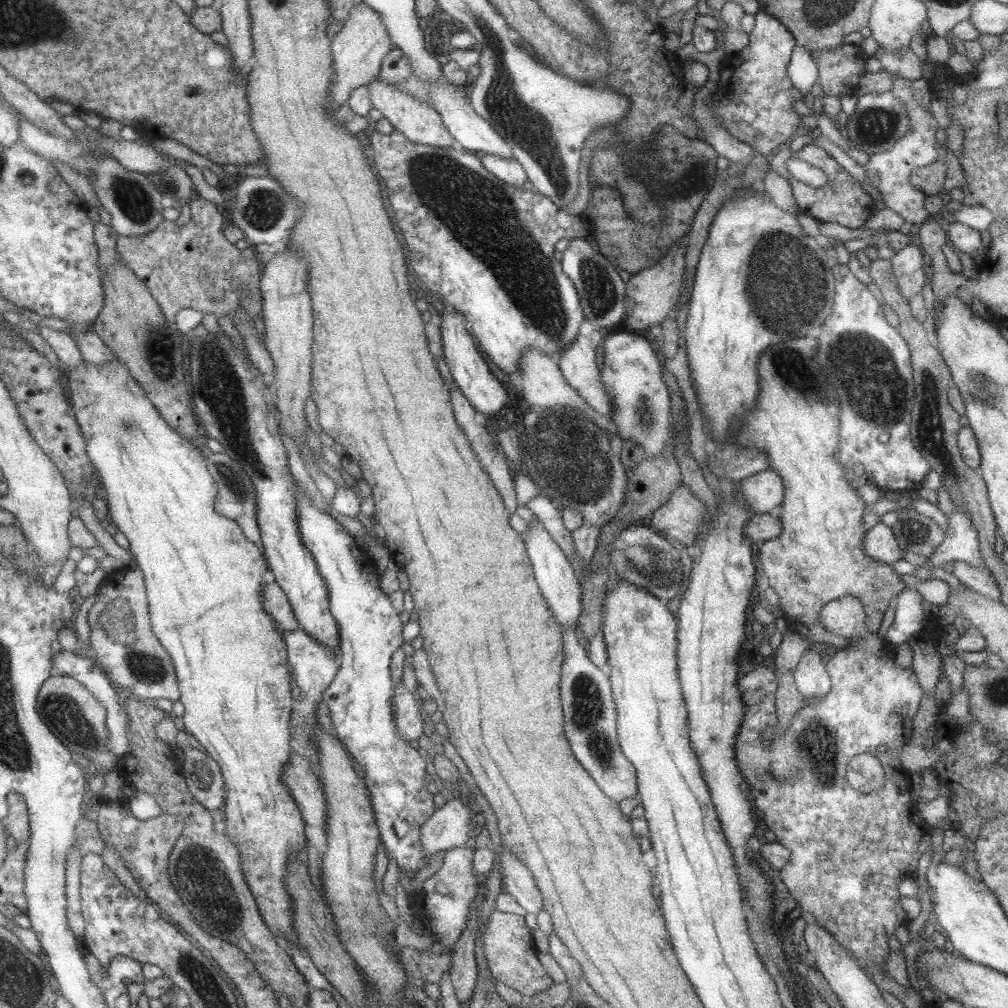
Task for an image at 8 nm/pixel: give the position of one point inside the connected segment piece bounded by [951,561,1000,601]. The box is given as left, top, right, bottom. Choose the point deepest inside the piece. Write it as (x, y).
(980, 580)

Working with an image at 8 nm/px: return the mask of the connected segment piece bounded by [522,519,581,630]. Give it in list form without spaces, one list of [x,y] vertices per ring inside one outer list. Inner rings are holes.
[[[539,520],[529,524],[523,532],[522,541],[526,550],[526,555],[530,560],[532,571],[540,588],[541,594],[548,604],[548,609],[552,612],[556,623],[563,629],[571,627],[573,630],[576,625],[576,618],[580,613],[580,592],[579,581],[573,575],[573,569],[563,552],[551,539]]]

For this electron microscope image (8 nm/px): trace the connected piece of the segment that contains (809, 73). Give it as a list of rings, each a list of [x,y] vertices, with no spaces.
[[[796,46],[790,54],[790,61],[785,69],[787,78],[801,94],[807,94],[817,78],[817,65],[810,59],[809,50]]]

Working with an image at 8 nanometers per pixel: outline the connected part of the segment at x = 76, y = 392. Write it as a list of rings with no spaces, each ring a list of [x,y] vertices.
[[[115,357],[112,361],[107,362],[107,364],[104,364],[103,366],[97,366],[96,364],[91,364],[90,362],[81,361],[74,369],[69,369],[65,373],[65,379],[67,383],[66,389],[67,393],[69,394],[69,401],[73,404],[73,411],[76,415],[77,423],[80,424],[80,428],[84,436],[84,443],[87,444],[87,454],[89,461],[96,468],[96,474],[99,478],[99,489],[102,493],[102,496],[106,500],[106,506],[108,511],[107,515],[109,518],[109,522],[113,523],[113,525],[115,525],[115,527],[117,528],[117,531],[123,533],[125,538],[128,540],[130,546],[129,551],[134,557],[135,564],[138,565],[139,570],[141,570],[142,575],[144,576],[144,585],[146,588],[146,599],[148,600],[148,613],[152,633],[155,635],[155,638],[157,638],[157,640],[162,644],[162,647],[166,650],[166,653],[169,654],[169,657],[171,658],[174,667],[174,671],[176,672],[176,681],[180,692],[180,697],[178,698],[178,700],[180,700],[180,702],[184,706],[184,713],[181,715],[181,720],[184,724],[183,730],[193,736],[193,738],[195,738],[195,740],[197,740],[197,742],[199,742],[201,746],[205,748],[206,752],[208,752],[208,755],[213,760],[216,760],[217,764],[219,765],[220,773],[222,774],[222,779],[224,780],[224,789],[226,794],[226,797],[224,798],[224,822],[226,825],[226,830],[224,834],[227,834],[231,844],[235,845],[237,847],[237,850],[239,851],[239,860],[243,872],[243,877],[245,877],[245,882],[247,884],[248,890],[250,891],[250,894],[253,896],[254,902],[257,906],[257,910],[259,913],[261,913],[261,919],[263,920],[263,923],[265,924],[265,926],[267,926],[267,928],[269,928],[269,932],[273,934],[273,938],[275,938],[276,942],[286,952],[287,947],[285,946],[285,940],[287,940],[287,934],[289,934],[289,932],[293,932],[293,942],[297,942],[297,936],[295,936],[295,931],[293,931],[293,911],[291,911],[291,900],[289,900],[289,895],[287,895],[287,889],[285,889],[284,884],[285,866],[289,864],[289,856],[299,856],[299,858],[302,858],[305,850],[305,842],[307,840],[303,833],[303,826],[305,826],[305,822],[301,818],[301,815],[297,810],[296,804],[293,802],[293,799],[290,797],[290,794],[288,794],[288,792],[285,790],[285,787],[280,783],[280,770],[282,769],[282,766],[285,763],[288,763],[289,755],[293,753],[293,751],[289,748],[289,726],[292,715],[292,709],[290,705],[291,695],[289,690],[289,673],[287,673],[287,670],[289,670],[291,666],[289,666],[289,662],[287,661],[286,646],[282,637],[282,630],[273,622],[273,619],[268,615],[268,612],[266,612],[266,610],[263,610],[262,607],[262,596],[260,596],[260,592],[262,590],[260,590],[260,588],[264,584],[261,582],[261,575],[265,574],[265,572],[267,572],[268,570],[266,561],[260,555],[260,550],[252,542],[249,542],[249,539],[245,538],[245,535],[243,534],[241,529],[239,529],[239,526],[237,526],[237,523],[235,523],[234,520],[224,517],[223,514],[217,514],[217,512],[214,510],[214,502],[216,499],[218,488],[217,484],[215,484],[215,481],[213,480],[213,477],[209,474],[209,471],[206,469],[206,460],[204,460],[200,456],[200,453],[193,447],[193,445],[191,444],[192,442],[190,442],[190,440],[183,439],[183,436],[181,434],[177,434],[177,431],[171,429],[171,427],[169,427],[167,423],[165,423],[165,420],[161,418],[161,416],[158,414],[158,411],[153,407],[153,404],[149,402],[148,398],[145,395],[145,392],[141,390],[141,386],[138,386],[137,382],[135,382],[135,379],[129,376],[126,366],[117,357]]]

